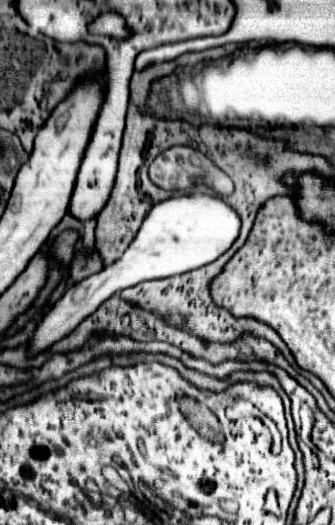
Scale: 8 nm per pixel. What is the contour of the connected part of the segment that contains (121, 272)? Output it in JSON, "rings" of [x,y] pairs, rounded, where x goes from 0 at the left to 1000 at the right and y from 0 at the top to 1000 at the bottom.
{"rings":[[[573,366],[472,385],[436,411],[412,450],[364,484],[364,491],[304,510],[293,522],[275,522],[245,537],[209,545],[191,564],[131,598],[101,629],[101,640],[84,651],[84,682],[101,682],[173,648],[197,644],[251,606],[281,598],[293,583],[334,568],[346,556],[364,556],[430,533],[525,526],[639,499],[693,469],[693,461],[710,453],[710,442],[710,408],[639,370]]]}

